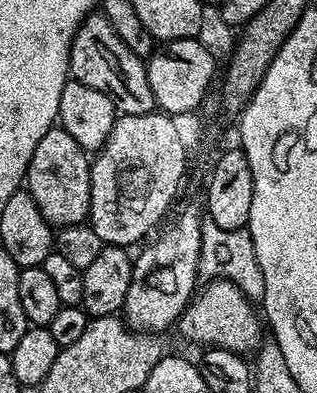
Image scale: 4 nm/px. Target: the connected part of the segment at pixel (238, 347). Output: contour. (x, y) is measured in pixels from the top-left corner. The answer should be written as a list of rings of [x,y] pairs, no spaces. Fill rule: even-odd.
[[[211,279],[206,282],[207,286],[200,288],[187,305],[186,311],[177,322],[177,330],[183,337],[188,337],[191,341],[196,341],[199,347],[214,347],[217,349],[228,349],[240,355],[251,355],[258,350],[265,340],[265,325],[261,320],[261,313],[255,309],[247,296],[239,290],[238,285],[231,281],[222,279]]]

